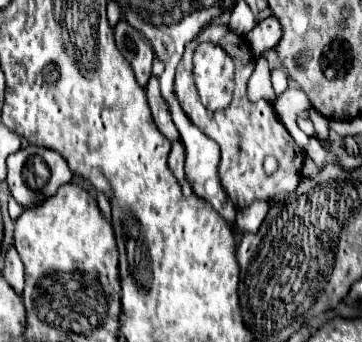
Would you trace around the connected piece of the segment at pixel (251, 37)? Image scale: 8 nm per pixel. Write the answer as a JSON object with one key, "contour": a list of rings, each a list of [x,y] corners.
{"contour":[[[268,16],[266,20],[258,22],[256,28],[246,36],[246,40],[256,56],[260,56],[266,50],[276,48],[280,38],[282,38],[282,28],[274,16]]]}

